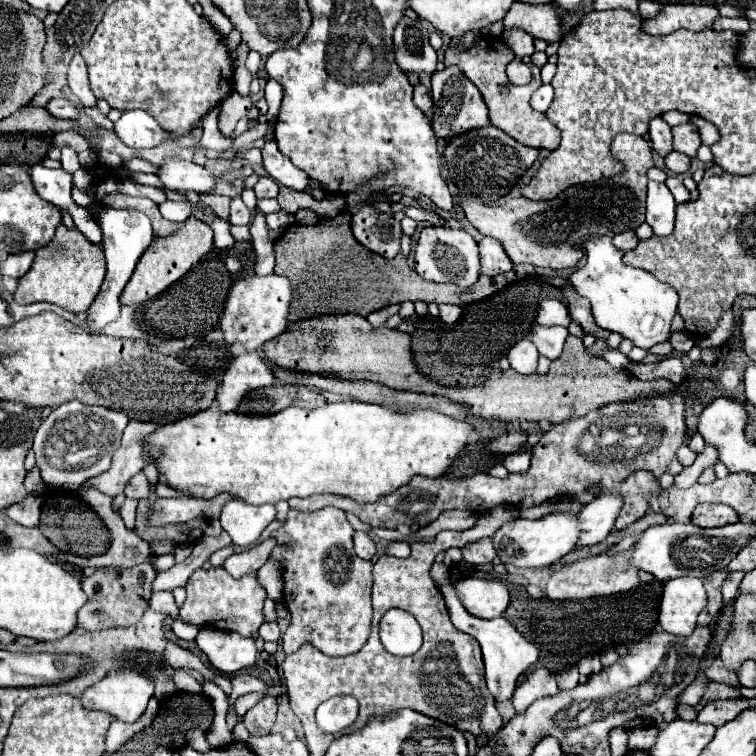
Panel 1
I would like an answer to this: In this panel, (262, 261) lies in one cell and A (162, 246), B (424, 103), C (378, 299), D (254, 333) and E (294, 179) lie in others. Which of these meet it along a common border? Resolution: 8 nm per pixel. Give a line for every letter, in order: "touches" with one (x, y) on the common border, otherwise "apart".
A: apart
B: apart
C: touches (274, 256)
D: touches (264, 275)
E: apart

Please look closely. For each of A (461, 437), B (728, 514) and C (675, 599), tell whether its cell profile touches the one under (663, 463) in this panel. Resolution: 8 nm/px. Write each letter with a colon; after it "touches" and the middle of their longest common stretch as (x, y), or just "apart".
A: touches (365, 502)
B: apart
C: apart

